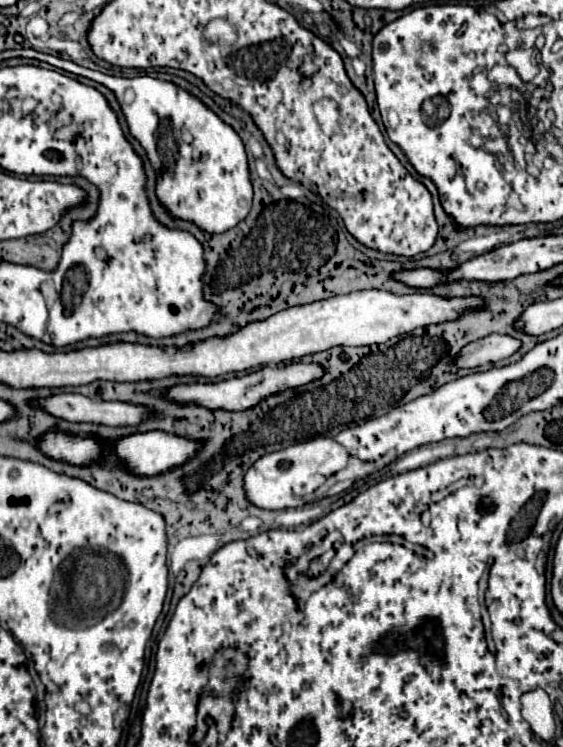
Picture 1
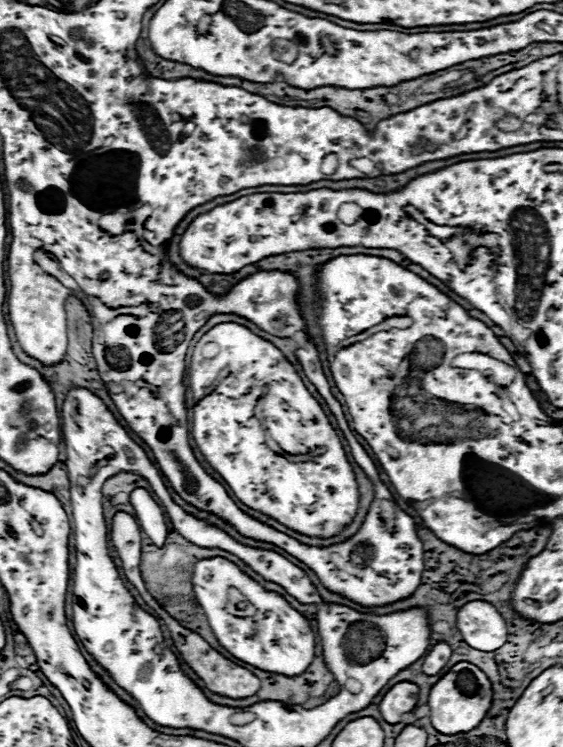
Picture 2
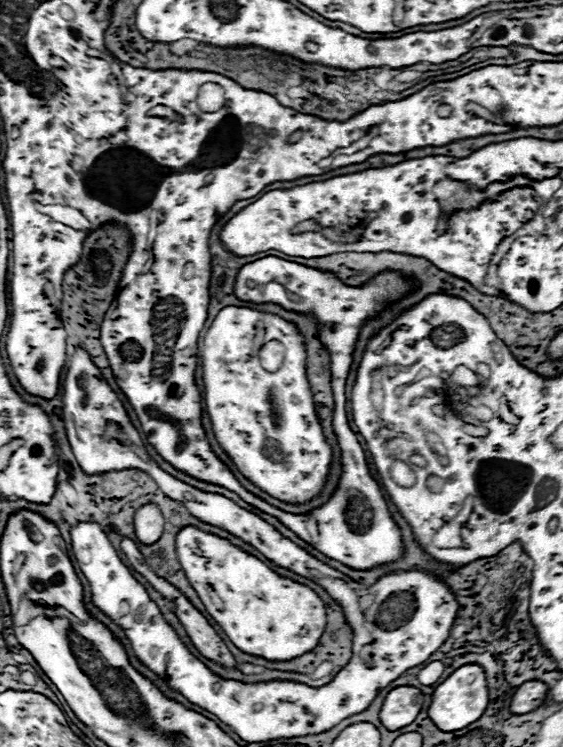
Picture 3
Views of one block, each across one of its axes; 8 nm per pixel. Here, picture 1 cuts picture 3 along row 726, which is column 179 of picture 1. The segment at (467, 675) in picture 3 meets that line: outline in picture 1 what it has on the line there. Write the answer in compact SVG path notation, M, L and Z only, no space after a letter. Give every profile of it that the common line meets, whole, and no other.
M152 430L152 432L144 432L144 434L134 434L134 436L126 436L120 438L116 442L116 456L122 464L126 464L126 468L138 476L156 476L158 472L166 472L174 466L184 464L188 458L192 458L196 454L196 450L202 446L202 442L194 442L188 438L180 438L180 436L172 436L166 434L162 430Z

